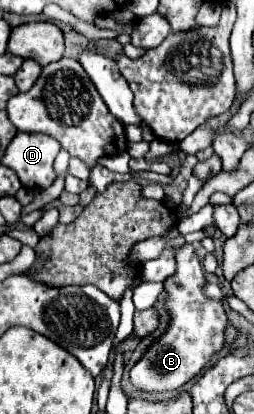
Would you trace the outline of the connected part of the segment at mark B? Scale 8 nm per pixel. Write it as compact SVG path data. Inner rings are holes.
M185 245L175 255L175 259L177 269L165 279L165 309L169 313L169 325L165 333L145 349L143 357L131 367L129 373L131 385L145 393L175 393L193 377L197 377L223 349L223 329L227 325L223 301L211 299L203 293L207 279L191 245Z

